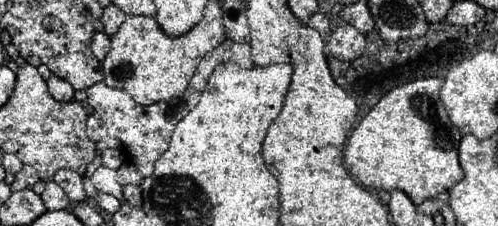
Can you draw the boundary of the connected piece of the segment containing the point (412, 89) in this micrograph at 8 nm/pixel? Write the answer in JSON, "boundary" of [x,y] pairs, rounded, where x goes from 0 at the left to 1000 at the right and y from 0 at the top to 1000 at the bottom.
{"boundary":[[[865,336],[865,345],[837,345],[817,372],[805,372],[789,398],[781,398],[753,478],[725,531],[725,549],[713,566],[713,584],[701,611],[697,664],[693,664],[693,735],[697,752],[717,779],[729,823],[737,832],[773,832],[809,841],[833,903],[882,858],[894,832],[906,832],[918,814],[934,770],[918,699],[918,655],[930,611],[926,575],[902,531],[894,460],[886,460],[882,398],[890,381],[894,345]]]}

